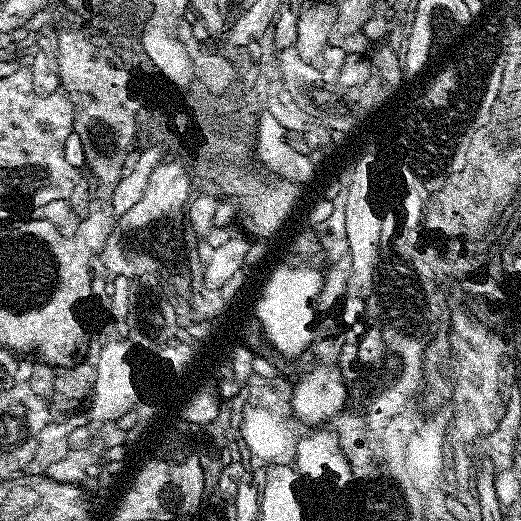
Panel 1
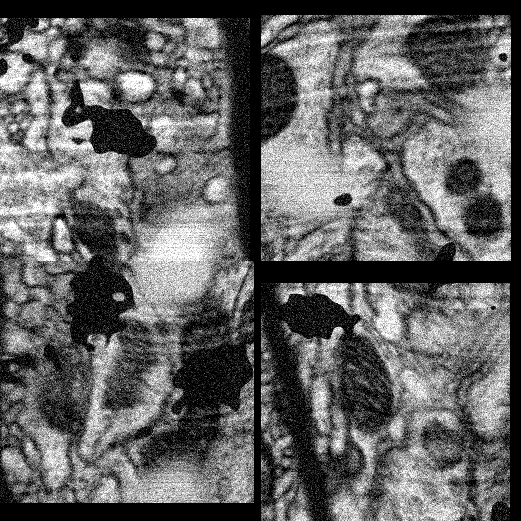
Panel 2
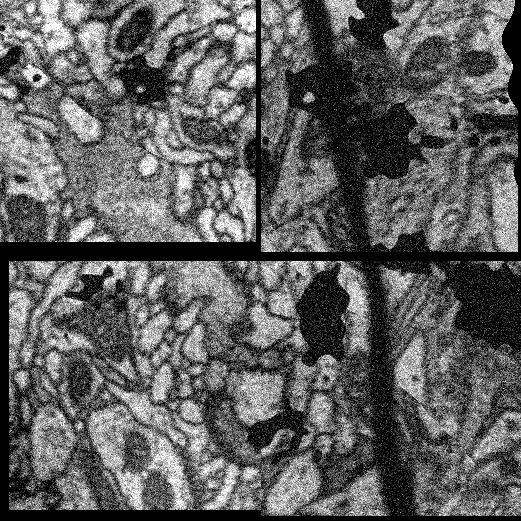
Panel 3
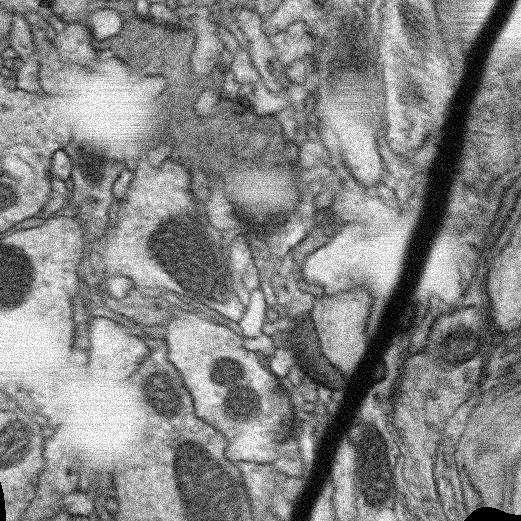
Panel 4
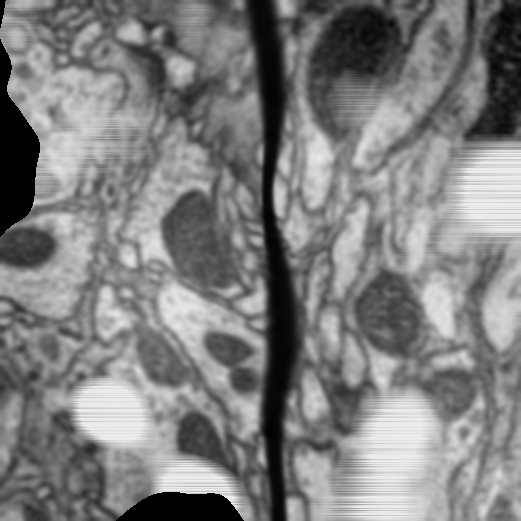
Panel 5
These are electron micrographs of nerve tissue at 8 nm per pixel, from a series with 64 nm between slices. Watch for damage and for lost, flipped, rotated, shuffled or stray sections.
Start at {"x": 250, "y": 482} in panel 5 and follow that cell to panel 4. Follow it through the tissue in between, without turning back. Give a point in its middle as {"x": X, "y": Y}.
{"x": 283, "y": 509}

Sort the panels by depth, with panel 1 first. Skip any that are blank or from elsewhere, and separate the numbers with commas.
1, 3, 2, 4, 5

